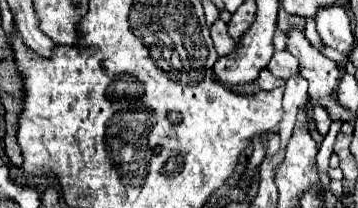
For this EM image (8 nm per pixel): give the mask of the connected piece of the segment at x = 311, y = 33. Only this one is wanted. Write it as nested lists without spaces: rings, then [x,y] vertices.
[[[309,19],[309,21],[307,21],[307,25],[305,25],[305,37],[307,37],[307,41],[309,41],[309,43],[313,43],[319,51],[325,47],[325,45],[323,45],[323,41],[319,39],[319,33],[317,33],[317,29],[315,29],[315,21],[313,21],[313,19]]]

